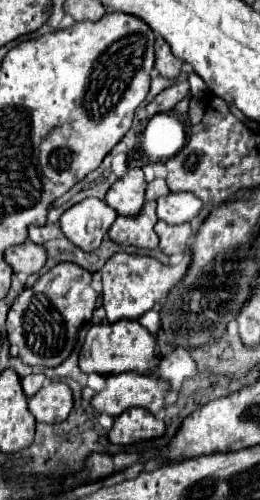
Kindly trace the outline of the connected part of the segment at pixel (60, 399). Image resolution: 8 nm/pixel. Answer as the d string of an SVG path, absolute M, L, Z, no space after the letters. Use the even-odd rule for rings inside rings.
M56 380L48 382L28 400L28 406L38 422L44 424L62 422L64 418L68 418L74 406L72 390L66 382L56 382Z

